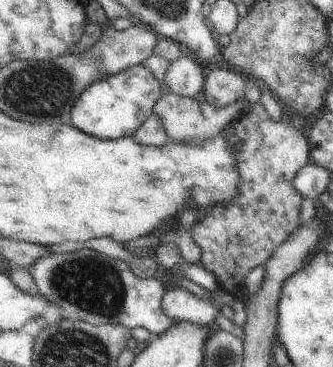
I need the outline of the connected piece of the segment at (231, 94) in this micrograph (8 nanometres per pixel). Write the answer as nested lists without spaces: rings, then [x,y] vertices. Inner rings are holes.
[[[214,68],[204,82],[206,101],[216,107],[226,107],[245,94],[246,84],[235,72],[227,68]]]

